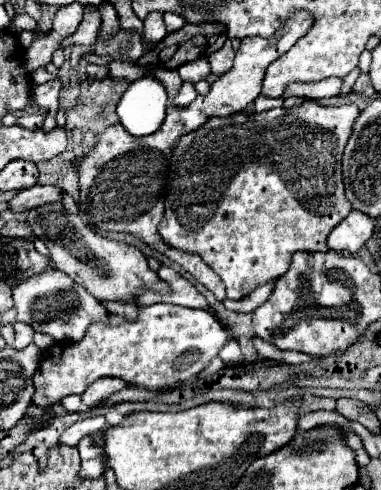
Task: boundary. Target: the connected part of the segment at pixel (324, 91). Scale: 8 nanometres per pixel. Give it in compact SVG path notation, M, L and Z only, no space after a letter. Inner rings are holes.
M328 78L322 82L308 82L308 84L288 84L282 98L290 98L290 96L304 96L308 100L324 100L324 98L332 98L338 94L342 86L340 78Z

